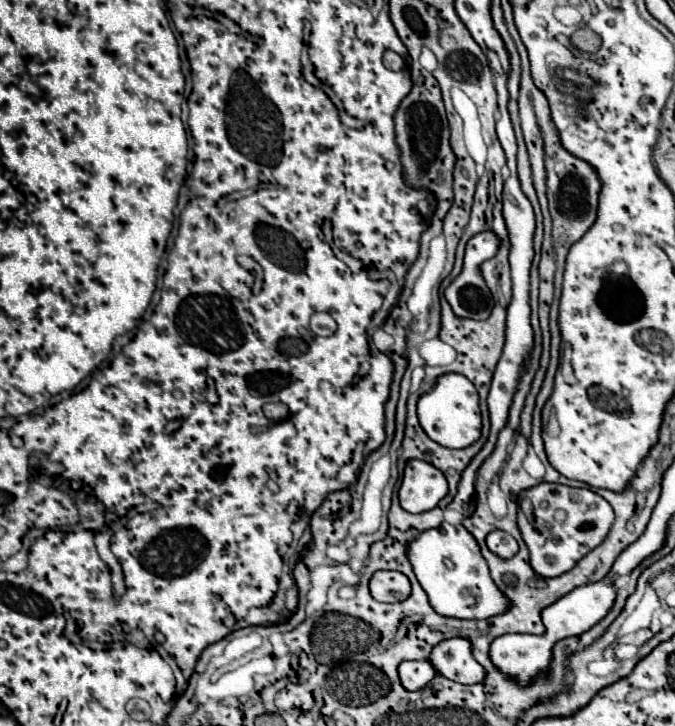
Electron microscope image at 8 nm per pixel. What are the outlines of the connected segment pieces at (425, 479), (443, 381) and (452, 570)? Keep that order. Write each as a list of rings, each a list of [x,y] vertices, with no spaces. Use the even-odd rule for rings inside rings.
[[[421,460],[408,461],[398,492],[400,506],[406,512],[420,514],[432,510],[446,494],[448,483],[440,470]]]
[[[460,374],[440,376],[436,388],[418,400],[418,420],[424,432],[446,448],[468,448],[480,438],[482,418],[478,406],[478,392],[474,384]]]
[[[440,526],[422,532],[414,544],[408,544],[408,556],[420,586],[426,590],[430,604],[438,614],[480,620],[508,610],[508,600],[492,582],[476,538],[464,526]]]

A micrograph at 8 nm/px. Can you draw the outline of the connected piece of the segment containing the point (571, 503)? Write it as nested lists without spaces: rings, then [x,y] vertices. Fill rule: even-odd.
[[[542,482],[520,496],[518,528],[522,540],[530,552],[530,566],[540,578],[556,578],[572,570],[590,550],[594,550],[608,534],[612,526],[612,506],[588,488],[570,488],[562,484]],[[522,502],[532,504],[530,516],[522,510]],[[562,510],[564,520],[556,520],[556,512]]]

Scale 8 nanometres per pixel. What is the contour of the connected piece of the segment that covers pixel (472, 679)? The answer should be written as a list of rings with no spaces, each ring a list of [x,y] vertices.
[[[472,644],[444,646],[444,676],[460,684],[478,684],[484,680],[484,668],[472,656]]]

